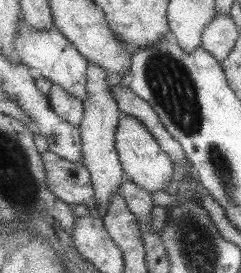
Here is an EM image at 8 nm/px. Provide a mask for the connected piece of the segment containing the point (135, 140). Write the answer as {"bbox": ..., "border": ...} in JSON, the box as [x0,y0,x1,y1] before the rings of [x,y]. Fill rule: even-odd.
{"bbox":[114,114,174,195],"border":[[[120,114],[114,137],[116,138],[116,151],[121,161],[124,177],[151,195],[158,191],[162,192],[172,181],[174,171],[172,171],[172,163],[168,155],[152,139],[152,135],[146,130],[146,127],[142,126],[138,120],[134,120],[134,117]]]}

